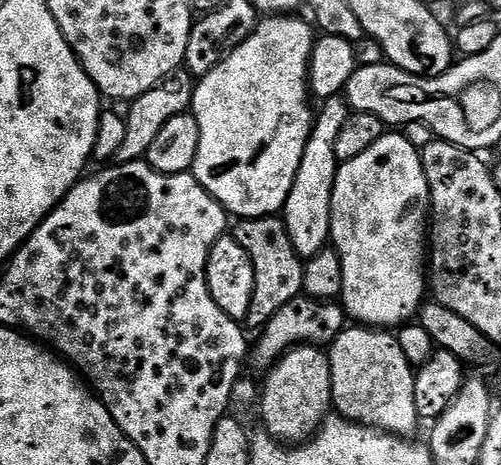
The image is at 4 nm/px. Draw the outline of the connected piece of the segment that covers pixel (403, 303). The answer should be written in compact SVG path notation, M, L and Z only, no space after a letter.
M387 132L364 155L356 155L356 159L341 162L338 166L336 183L332 191L332 215L330 216L330 241L332 248L340 257L340 271L342 272L342 295L340 304L346 310L346 316L351 322L362 327L401 327L413 322L419 316L428 293L428 221L430 211L430 188L428 179L424 175L422 155L419 149L412 145L401 132Z

